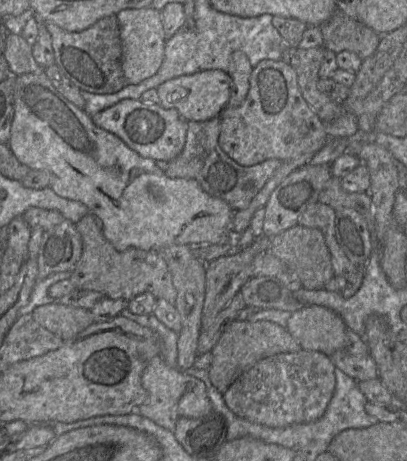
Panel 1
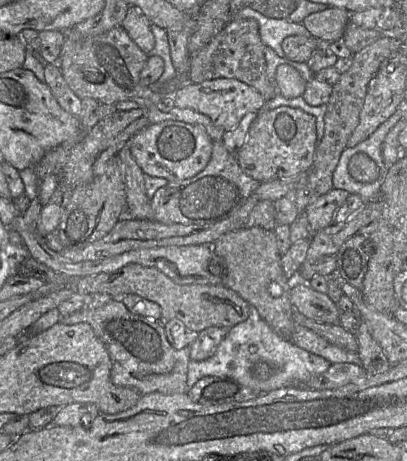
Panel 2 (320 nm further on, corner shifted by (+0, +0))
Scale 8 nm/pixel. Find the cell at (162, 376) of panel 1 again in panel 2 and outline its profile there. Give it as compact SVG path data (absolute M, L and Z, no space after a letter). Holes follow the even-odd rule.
M121 298L93 309L82 309L62 317L63 324L89 324L105 345L111 361L111 381L114 385L131 387L141 395L186 393L190 346L176 350L169 343L161 320L151 320L128 310Z

